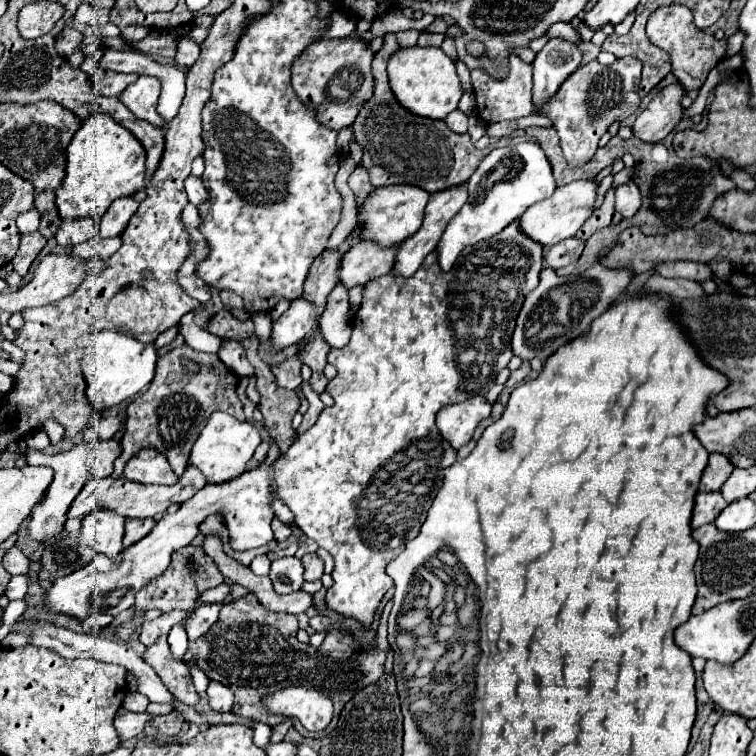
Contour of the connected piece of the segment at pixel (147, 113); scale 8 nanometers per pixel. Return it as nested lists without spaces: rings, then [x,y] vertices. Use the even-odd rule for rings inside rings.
[[[139,77],[121,93],[121,103],[137,117],[153,127],[163,127],[163,119],[157,115],[157,97],[161,85],[155,77]]]

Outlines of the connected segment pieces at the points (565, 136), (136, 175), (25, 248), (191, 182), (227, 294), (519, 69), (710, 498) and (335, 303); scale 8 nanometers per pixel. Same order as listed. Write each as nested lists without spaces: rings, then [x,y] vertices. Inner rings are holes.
[[[633,57],[615,59],[615,65],[605,67],[599,61],[591,61],[577,69],[557,91],[555,97],[545,105],[541,115],[553,121],[559,133],[561,149],[573,167],[585,165],[597,151],[599,137],[615,121],[623,121],[639,109],[639,81],[641,81],[641,61]]]
[[[93,113],[81,123],[67,147],[65,167],[63,183],[55,191],[55,205],[63,221],[81,217],[99,221],[115,199],[133,195],[145,187],[147,165],[143,145],[105,113]]]
[[[27,233],[27,235],[21,235],[21,243],[19,243],[19,249],[17,249],[17,255],[13,257],[11,265],[13,269],[25,277],[33,259],[39,255],[39,251],[45,247],[45,239],[41,237],[41,233]]]
[[[189,175],[189,179],[185,181],[185,189],[187,189],[187,195],[189,195],[189,203],[193,203],[195,207],[199,207],[199,205],[205,203],[207,193],[205,193],[205,187],[203,187],[201,179]]]
[[[221,291],[221,301],[223,301],[223,305],[227,309],[231,309],[231,307],[243,309],[243,299],[237,293],[233,293],[233,291]]]
[[[509,59],[509,65],[511,65],[511,73],[503,81],[495,81],[495,79],[487,77],[481,69],[471,71],[473,93],[475,93],[475,101],[477,101],[477,115],[487,125],[499,123],[499,121],[519,119],[530,115],[534,110],[532,102],[532,70],[529,70],[529,65],[523,63],[521,59]]]
[[[697,493],[695,507],[693,507],[693,517],[691,517],[691,527],[697,529],[701,525],[713,523],[715,517],[725,507],[727,507],[727,501],[723,499],[721,493]]]
[[[339,283],[329,295],[327,307],[319,317],[321,337],[333,349],[345,347],[351,337],[351,315],[349,315],[349,291]]]

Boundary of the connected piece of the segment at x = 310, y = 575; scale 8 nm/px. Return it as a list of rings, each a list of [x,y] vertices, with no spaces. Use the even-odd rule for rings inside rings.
[[[309,553],[301,561],[305,565],[305,575],[303,575],[305,581],[321,579],[321,575],[323,575],[323,561],[317,557],[317,553]]]

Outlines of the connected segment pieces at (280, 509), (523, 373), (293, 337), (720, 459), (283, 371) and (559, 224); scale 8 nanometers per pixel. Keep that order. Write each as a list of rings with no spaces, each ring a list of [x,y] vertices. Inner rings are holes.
[[[275,498],[272,501],[271,507],[277,517],[286,525],[295,525],[294,516],[289,508],[279,499]]]
[[[523,361],[523,363],[521,363],[521,367],[519,367],[517,371],[513,371],[513,373],[511,373],[511,377],[507,379],[507,383],[505,383],[505,387],[515,387],[517,383],[521,383],[521,381],[525,381],[529,373],[531,373],[531,365],[529,365],[529,361]]]
[[[295,299],[291,307],[277,319],[273,321],[271,327],[271,347],[269,353],[279,353],[291,345],[297,345],[315,325],[315,307],[305,301],[305,299]]]
[[[711,453],[699,483],[699,491],[719,491],[719,487],[729,479],[731,471],[733,471],[733,465],[725,455]]]
[[[299,353],[293,355],[293,359],[283,361],[281,365],[273,367],[273,373],[277,377],[277,385],[283,389],[297,389],[301,385],[301,365],[303,361],[299,359]]]
[[[573,181],[569,185],[563,185],[551,197],[547,197],[545,201],[537,201],[519,217],[521,233],[525,233],[529,239],[541,243],[543,247],[553,247],[559,241],[573,237],[581,229],[581,225],[593,213],[595,197],[597,197],[595,181]]]

